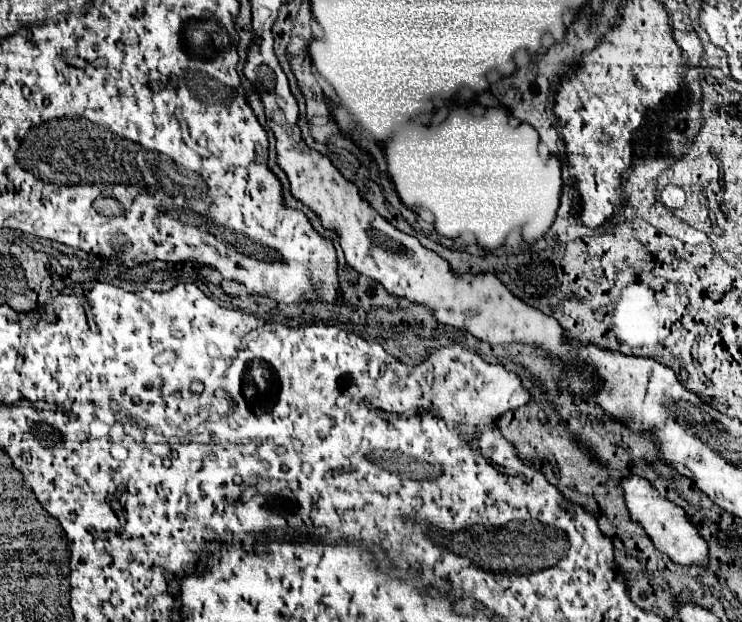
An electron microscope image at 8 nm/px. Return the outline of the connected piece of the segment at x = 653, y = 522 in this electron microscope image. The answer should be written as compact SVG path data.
M637 475L619 479L619 489L623 491L623 499L627 503L631 521L639 523L645 529L657 551L669 555L679 565L707 565L707 543L689 523L681 507L659 497L659 493L645 479L639 479Z

